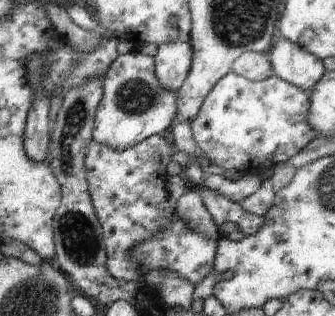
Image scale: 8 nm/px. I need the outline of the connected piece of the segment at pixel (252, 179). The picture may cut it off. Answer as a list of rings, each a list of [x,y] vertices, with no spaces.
[[[261,173],[247,174],[241,176],[237,181],[230,180],[220,176],[219,174],[208,174],[204,179],[202,186],[204,188],[220,191],[225,197],[228,197],[231,201],[241,203],[244,199],[252,196],[264,179]]]

